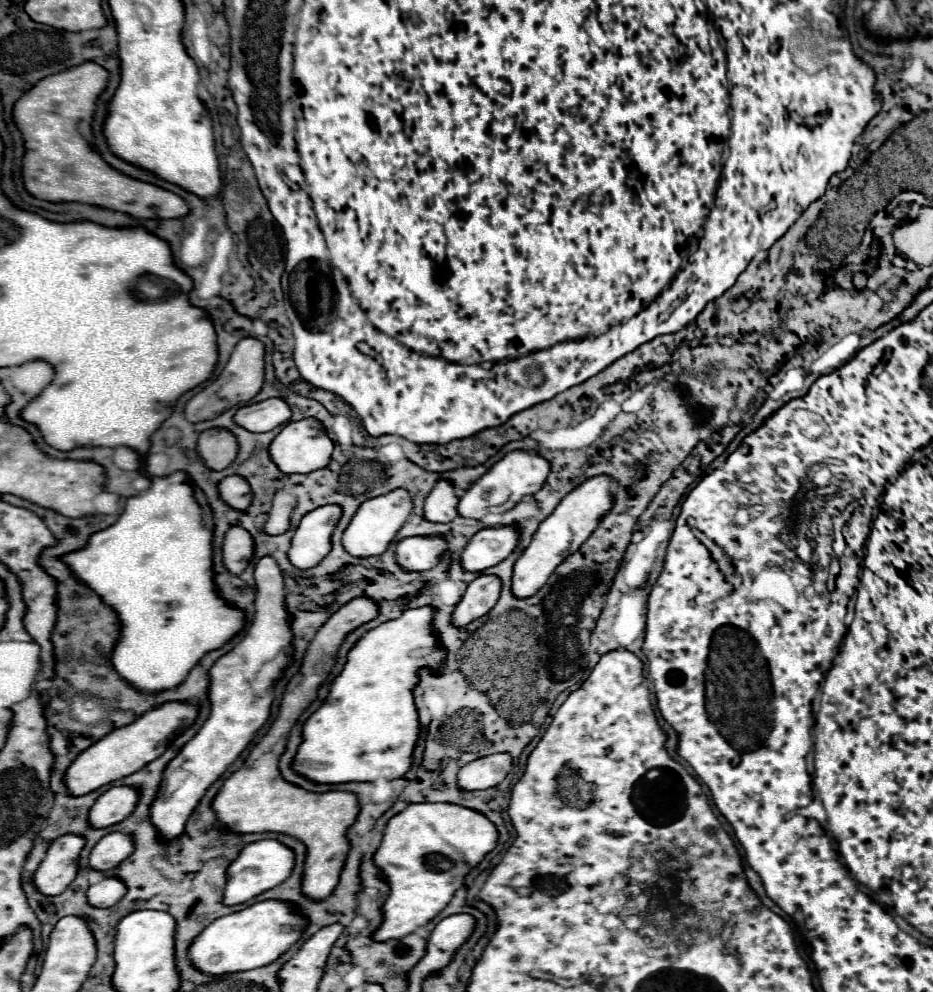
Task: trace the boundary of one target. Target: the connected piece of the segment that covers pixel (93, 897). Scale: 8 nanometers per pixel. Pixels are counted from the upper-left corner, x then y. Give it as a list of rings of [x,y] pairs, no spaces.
[[[117,876],[103,878],[99,884],[95,884],[95,886],[91,886],[87,890],[89,904],[93,904],[97,908],[111,908],[111,906],[115,906],[125,894],[127,894],[127,884],[123,880],[119,880]]]

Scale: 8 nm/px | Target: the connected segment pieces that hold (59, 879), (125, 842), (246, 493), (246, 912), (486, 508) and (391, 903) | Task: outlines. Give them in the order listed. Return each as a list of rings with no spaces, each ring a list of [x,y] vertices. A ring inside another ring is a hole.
[[[67,834],[51,842],[43,864],[35,872],[35,886],[47,896],[63,892],[79,872],[79,854],[85,846],[85,836]]]
[[[111,832],[105,838],[101,838],[97,842],[97,846],[93,848],[89,862],[91,868],[95,870],[111,870],[115,866],[119,866],[127,856],[131,856],[131,852],[135,850],[135,840],[131,834],[125,832]]]
[[[237,474],[223,478],[219,482],[219,492],[221,492],[221,498],[235,510],[245,510],[253,502],[251,484],[243,476],[237,476]]]
[[[263,900],[239,912],[227,914],[211,922],[191,944],[189,956],[195,968],[203,974],[221,976],[227,972],[243,972],[275,962],[285,954],[305,932],[309,918],[303,916],[289,900]]]
[[[527,450],[509,452],[485,476],[481,476],[469,490],[461,494],[457,510],[461,516],[475,518],[475,520],[481,520],[489,512],[507,512],[523,496],[535,494],[545,484],[549,472],[551,472],[551,464],[545,458],[541,458],[541,454],[531,454]]]
[[[419,802],[393,816],[375,854],[391,892],[383,904],[385,920],[373,938],[387,942],[429,924],[463,886],[465,876],[495,848],[497,838],[499,832],[485,814],[459,804]]]

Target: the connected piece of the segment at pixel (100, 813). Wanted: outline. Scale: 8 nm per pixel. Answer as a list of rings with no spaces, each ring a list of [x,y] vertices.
[[[113,786],[93,804],[89,812],[89,822],[95,828],[107,828],[123,822],[135,810],[139,800],[137,788],[133,786]]]

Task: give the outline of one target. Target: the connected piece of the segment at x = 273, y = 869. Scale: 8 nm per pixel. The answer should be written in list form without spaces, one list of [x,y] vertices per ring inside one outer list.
[[[259,840],[253,844],[247,844],[239,858],[231,862],[231,866],[227,868],[227,886],[225,886],[225,894],[223,894],[223,902],[225,904],[243,904],[253,900],[255,896],[263,894],[265,890],[275,888],[277,884],[281,884],[283,880],[287,880],[291,876],[295,868],[295,852],[285,846],[279,840]]]

